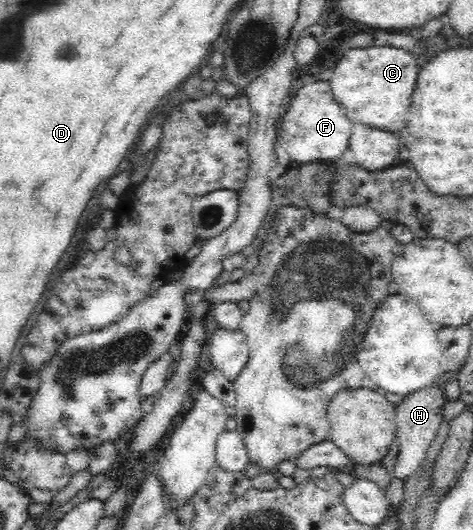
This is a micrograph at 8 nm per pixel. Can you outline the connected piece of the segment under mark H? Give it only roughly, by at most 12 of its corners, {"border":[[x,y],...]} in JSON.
{"border":[[434,383],[396,405],[401,448],[392,476],[405,481],[443,421],[445,387]]}

